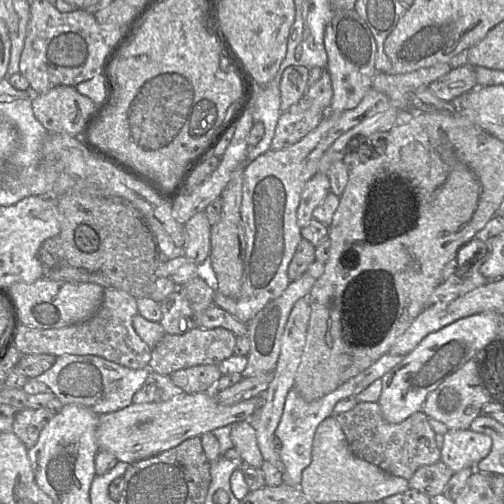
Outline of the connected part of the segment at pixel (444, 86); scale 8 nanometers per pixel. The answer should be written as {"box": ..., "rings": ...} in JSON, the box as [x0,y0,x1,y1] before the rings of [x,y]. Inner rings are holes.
{"box":[428,63,478,101],"rings":[[[468,63],[453,68],[448,74],[430,83],[428,87],[435,96],[451,101],[478,87],[474,67]]]}

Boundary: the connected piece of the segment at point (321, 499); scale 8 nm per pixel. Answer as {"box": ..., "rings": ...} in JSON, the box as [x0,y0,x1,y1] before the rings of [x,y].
{"box":[300,415,409,503],"rings":[[[334,415],[324,419],[314,434],[312,460],[302,472],[300,489],[309,503],[378,502],[409,489],[409,481],[392,475],[378,466],[355,456]]]}

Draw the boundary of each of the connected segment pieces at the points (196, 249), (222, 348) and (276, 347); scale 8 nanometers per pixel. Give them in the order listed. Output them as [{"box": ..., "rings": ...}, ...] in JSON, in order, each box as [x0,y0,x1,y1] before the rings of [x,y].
[{"box":[183,211,211,265],"rings":[[[205,211],[193,215],[185,224],[183,255],[202,265],[209,257],[211,245],[211,225]]]},{"box":[148,326,237,375],"rings":[[[196,326],[180,335],[166,333],[152,348],[148,368],[156,373],[169,375],[176,370],[197,365],[217,366],[233,355],[236,339],[237,337],[231,331],[222,327],[204,329]]]},{"box":[241,273,315,378],"rings":[[[307,273],[290,281],[279,297],[270,301],[247,323],[250,349],[247,354],[247,365],[241,373],[243,378],[273,372],[279,358],[281,339],[289,314],[297,300],[308,296],[314,283],[315,279]]]}]

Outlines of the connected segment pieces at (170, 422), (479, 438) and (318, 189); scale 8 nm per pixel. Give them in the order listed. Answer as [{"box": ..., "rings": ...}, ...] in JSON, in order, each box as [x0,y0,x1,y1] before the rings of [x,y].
[{"box":[96,391,260,464],"rings":[[[213,391],[182,392],[165,402],[132,403],[123,409],[100,414],[96,439],[100,450],[112,453],[118,461],[132,464],[175,447],[188,438],[250,420],[259,407],[260,398],[250,398],[228,406],[220,404]]]},{"box":[440,429,492,473],"rings":[[[470,429],[448,430],[444,435],[440,451],[441,461],[453,473],[465,467],[476,466],[491,451],[492,439]]]},{"box":[297,172,330,227],"rings":[[[317,172],[308,182],[300,196],[297,209],[297,223],[304,227],[312,218],[314,209],[324,200],[330,191],[330,180],[327,173]]]}]

